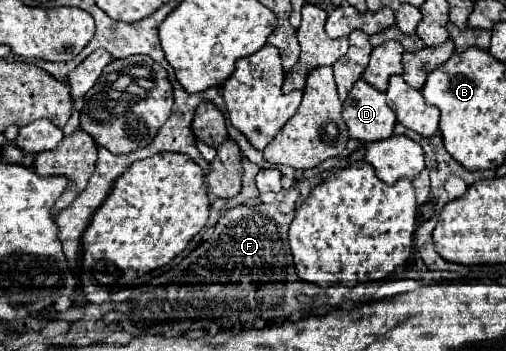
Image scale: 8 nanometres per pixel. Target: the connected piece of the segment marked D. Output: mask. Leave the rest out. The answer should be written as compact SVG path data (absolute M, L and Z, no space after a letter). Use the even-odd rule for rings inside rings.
M358 80L342 104L348 134L360 142L376 142L392 136L396 116L386 104L386 94Z

